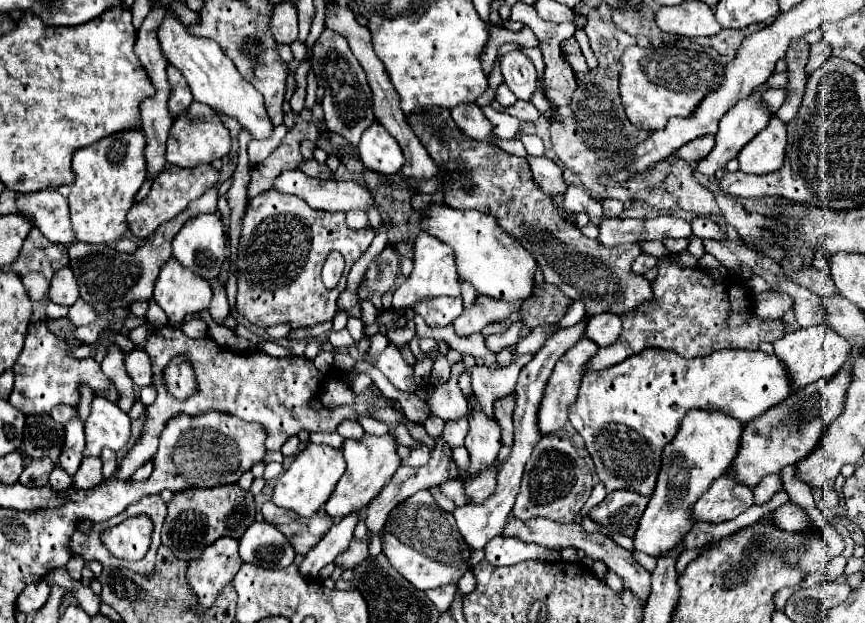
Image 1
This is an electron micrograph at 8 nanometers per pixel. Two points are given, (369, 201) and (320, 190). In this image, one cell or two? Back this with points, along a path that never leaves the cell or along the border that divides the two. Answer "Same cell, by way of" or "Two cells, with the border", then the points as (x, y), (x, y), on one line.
Same cell, by way of (344, 198)

